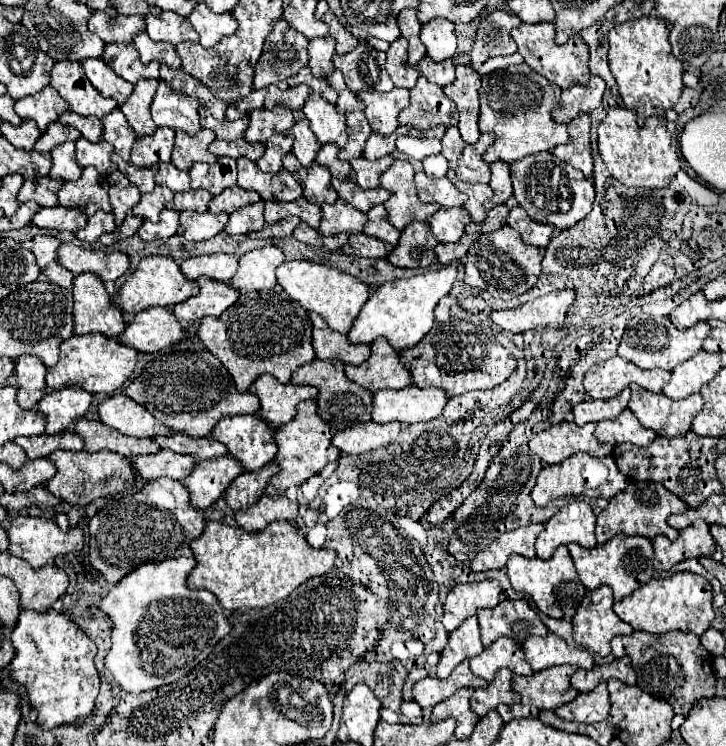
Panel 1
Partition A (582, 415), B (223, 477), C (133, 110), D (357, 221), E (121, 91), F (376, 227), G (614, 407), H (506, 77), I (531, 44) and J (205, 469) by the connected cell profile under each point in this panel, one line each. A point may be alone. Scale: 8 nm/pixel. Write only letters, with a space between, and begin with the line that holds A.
A G
B J
C
D
E
F
H
I

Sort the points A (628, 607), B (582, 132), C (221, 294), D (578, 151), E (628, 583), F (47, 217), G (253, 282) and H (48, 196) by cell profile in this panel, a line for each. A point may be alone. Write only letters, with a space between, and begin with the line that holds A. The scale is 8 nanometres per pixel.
A
B D
C
E
F
G
H

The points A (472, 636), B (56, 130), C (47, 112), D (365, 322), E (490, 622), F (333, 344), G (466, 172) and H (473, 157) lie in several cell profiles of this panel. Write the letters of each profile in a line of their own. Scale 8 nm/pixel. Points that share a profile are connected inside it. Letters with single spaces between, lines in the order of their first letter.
A
B
C
D
E
F
G H

